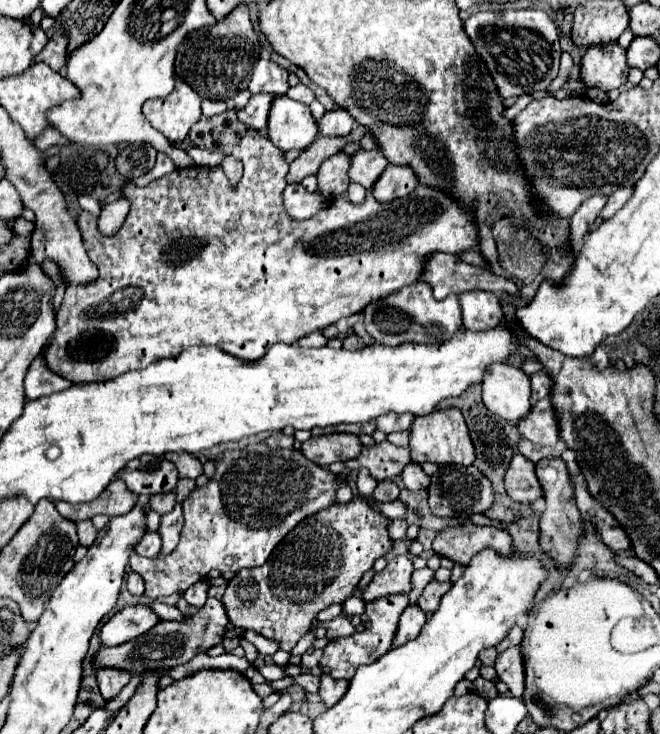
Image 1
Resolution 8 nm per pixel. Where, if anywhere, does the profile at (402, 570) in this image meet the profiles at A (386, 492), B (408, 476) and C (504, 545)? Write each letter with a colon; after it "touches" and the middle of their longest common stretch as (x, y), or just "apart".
A: apart
B: apart
C: apart

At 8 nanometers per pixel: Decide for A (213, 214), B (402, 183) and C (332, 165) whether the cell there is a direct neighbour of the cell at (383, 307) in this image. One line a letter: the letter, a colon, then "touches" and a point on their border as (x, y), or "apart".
A: touches (391, 294)
B: apart
C: apart

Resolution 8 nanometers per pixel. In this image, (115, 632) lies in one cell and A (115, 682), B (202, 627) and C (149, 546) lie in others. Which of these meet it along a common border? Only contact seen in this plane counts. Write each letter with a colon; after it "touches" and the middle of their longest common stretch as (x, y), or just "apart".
A: apart
B: touches (133, 638)
C: apart

